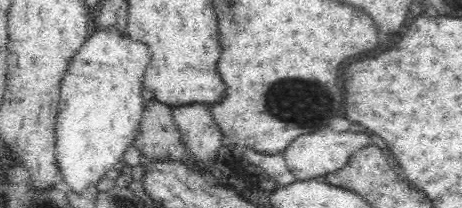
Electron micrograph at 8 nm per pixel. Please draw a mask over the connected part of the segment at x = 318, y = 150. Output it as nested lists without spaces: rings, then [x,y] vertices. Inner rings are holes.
[[[324,127],[314,133],[308,133],[304,137],[296,137],[294,141],[287,145],[283,153],[288,169],[294,174],[296,179],[306,181],[306,179],[314,179],[314,177],[325,176],[349,162],[350,156],[359,149],[366,147],[370,143],[372,133],[351,133],[344,131],[343,133],[335,133],[329,127]]]

